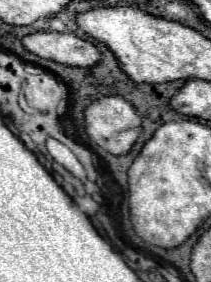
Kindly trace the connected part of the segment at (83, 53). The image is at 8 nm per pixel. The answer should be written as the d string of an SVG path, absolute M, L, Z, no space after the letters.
M33 33L21 39L23 47L37 57L69 65L69 67L95 67L101 61L101 51L87 39L71 33Z

